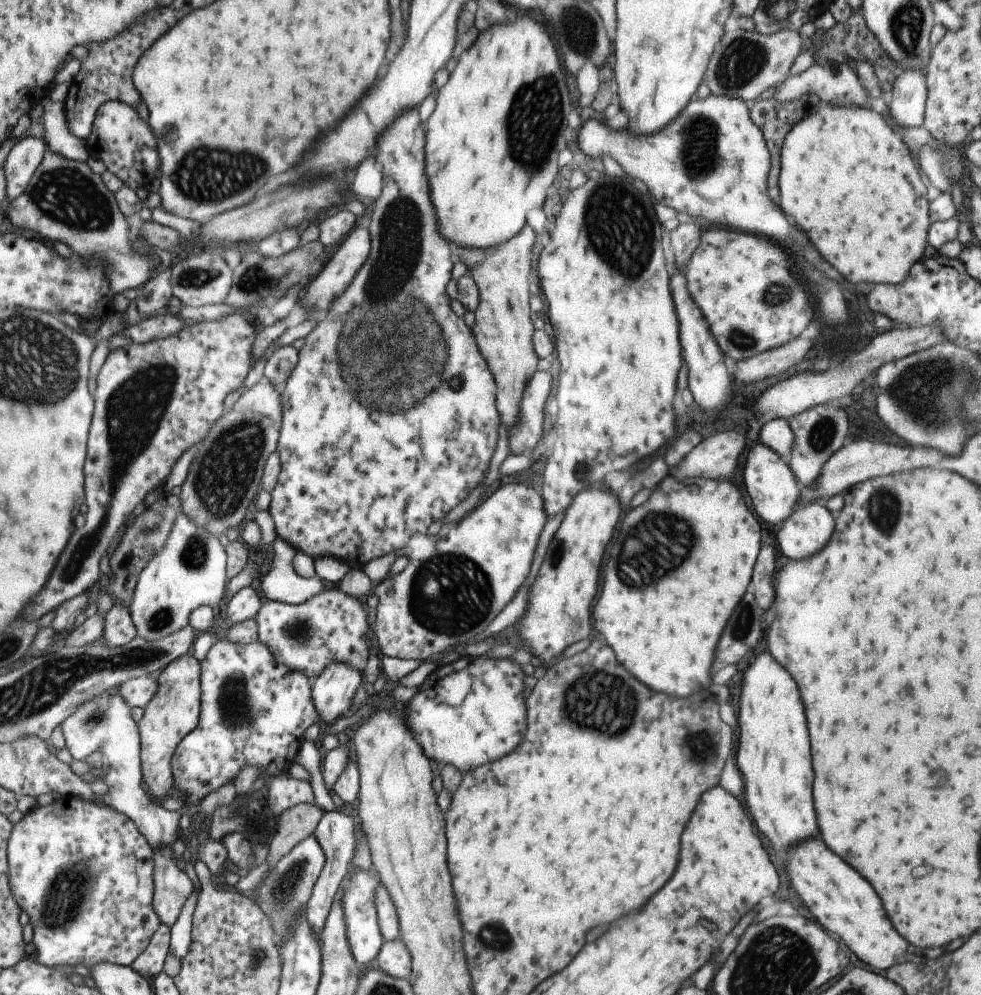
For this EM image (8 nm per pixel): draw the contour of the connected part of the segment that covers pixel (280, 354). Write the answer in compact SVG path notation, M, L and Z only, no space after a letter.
M281 345L265 360L263 379L272 383L277 392L284 389L284 382L297 364L298 350L292 345Z

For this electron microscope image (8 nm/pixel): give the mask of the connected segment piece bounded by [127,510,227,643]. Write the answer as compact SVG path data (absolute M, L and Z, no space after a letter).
M176 512L162 549L147 561L132 592L128 613L137 639L147 643L165 638L188 624L190 612L201 605L221 606L226 590L226 550L217 537Z

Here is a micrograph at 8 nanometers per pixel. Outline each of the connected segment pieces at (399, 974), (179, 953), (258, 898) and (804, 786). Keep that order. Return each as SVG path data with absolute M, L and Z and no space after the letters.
M399 938L384 941L373 965L389 976L405 979L410 971L410 954Z
M193 889L189 896L183 902L181 912L177 916L177 920L170 926L170 941L168 944L168 953L181 960L190 949L192 940L190 938L190 930L192 927L192 914L195 910L196 900L199 891Z
M311 834L301 843L295 845L286 855L283 855L273 866L272 871L266 876L266 879L248 895L256 902L259 910L268 918L276 941L276 949L282 944L286 936L286 927L294 920L294 915L299 915L300 911L305 909L305 904L309 900L312 893L312 886L315 884L323 865L325 857L321 847L317 844L315 837Z
M757 654L751 664L747 664L741 676L741 696L739 696L739 710L737 710L737 724L739 724L739 738L737 738L737 752L735 762L743 776L745 784L745 806L751 814L755 828L769 840L775 850L785 850L799 840L805 840L815 834L815 810L811 798L811 752L809 752L809 738L805 726L805 714L799 698L799 690L791 676L767 654Z

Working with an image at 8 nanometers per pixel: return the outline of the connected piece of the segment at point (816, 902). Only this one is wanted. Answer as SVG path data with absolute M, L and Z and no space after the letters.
M819 836L803 842L801 846L795 846L785 856L785 872L795 894L801 898L803 904L809 904L807 911L810 916L816 922L819 920L818 923L829 930L831 936L837 936L847 952L855 954L856 958L873 970L886 971L895 963L922 961L919 960L921 950L907 944L891 928L873 888L851 866L847 866L827 846L823 846Z

